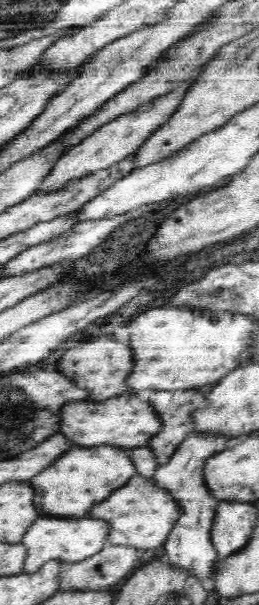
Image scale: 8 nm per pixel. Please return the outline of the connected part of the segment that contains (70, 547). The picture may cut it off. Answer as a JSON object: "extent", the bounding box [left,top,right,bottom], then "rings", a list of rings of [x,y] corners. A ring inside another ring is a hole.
{"extent":[20,515,110,573],"rings":[[[39,515],[23,534],[20,544],[26,548],[22,571],[35,573],[46,561],[61,562],[83,561],[91,554],[97,553],[107,545],[106,537],[110,526],[104,520],[90,518],[65,518],[58,516]]]}

